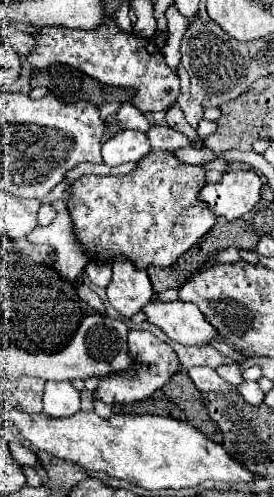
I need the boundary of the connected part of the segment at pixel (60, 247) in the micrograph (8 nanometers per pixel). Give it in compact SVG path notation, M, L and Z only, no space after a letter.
M67 210L59 212L49 226L33 230L27 238L31 242L47 242L57 250L55 268L65 280L77 280L77 276L89 264L87 254L83 254L83 250L79 250L79 242L75 242L75 228L71 226L71 216Z

